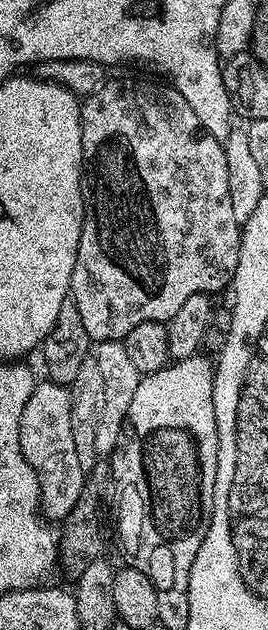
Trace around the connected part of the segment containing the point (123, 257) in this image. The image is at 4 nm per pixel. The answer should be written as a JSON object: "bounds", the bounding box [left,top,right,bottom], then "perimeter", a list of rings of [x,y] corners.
{"bounds":[69,78,242,343],"perimeter":[[[110,78],[108,83],[103,85],[103,89],[99,89],[99,93],[91,93],[84,96],[81,103],[81,162],[83,164],[83,187],[87,192],[87,202],[85,204],[85,220],[83,221],[83,229],[79,239],[79,249],[77,250],[77,260],[75,261],[75,269],[71,273],[71,285],[69,286],[71,298],[75,301],[75,305],[79,309],[79,315],[83,317],[83,326],[87,328],[90,340],[102,343],[108,339],[124,340],[127,333],[131,333],[131,329],[135,329],[135,325],[143,325],[143,321],[155,321],[156,323],[168,324],[170,319],[175,317],[175,313],[179,313],[179,308],[183,306],[183,301],[187,301],[187,297],[192,295],[209,295],[213,291],[221,291],[230,286],[233,282],[233,274],[239,265],[239,249],[241,248],[241,228],[242,224],[235,221],[235,209],[231,209],[231,185],[227,185],[227,157],[225,156],[224,142],[215,137],[211,137],[211,133],[207,133],[207,129],[203,129],[203,125],[199,121],[199,117],[195,117],[195,109],[191,109],[191,105],[187,105],[187,97],[183,97],[183,93],[179,93],[177,88],[168,82],[152,83],[149,79],[117,79]]]}

